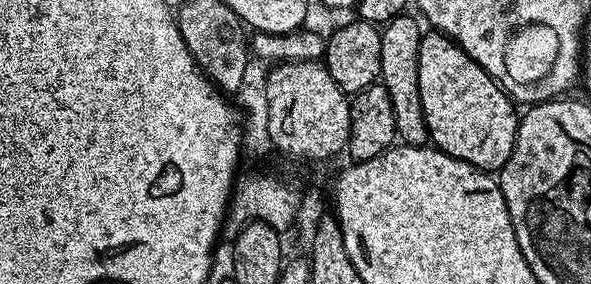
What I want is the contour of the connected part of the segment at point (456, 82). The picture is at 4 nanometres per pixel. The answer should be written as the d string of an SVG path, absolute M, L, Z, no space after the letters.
M436 30L426 31L421 37L421 45L419 46L419 98L423 102L423 114L427 122L430 141L441 151L446 152L448 156L459 158L463 162L481 169L482 172L490 174L496 173L507 162L507 158L511 158L511 150L515 146L515 138L517 137L517 121L519 119L518 113L513 113L514 101L509 93L492 76L486 74L450 36L444 36L444 34Z

